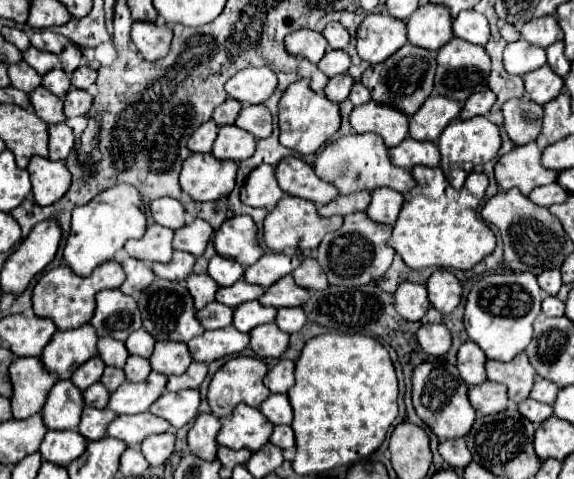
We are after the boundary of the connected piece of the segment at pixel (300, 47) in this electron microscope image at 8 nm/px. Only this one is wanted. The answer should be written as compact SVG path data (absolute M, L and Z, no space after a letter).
M310 29L292 31L286 37L286 51L296 57L306 57L312 63L318 63L324 57L326 49L328 49L326 39L320 33Z

